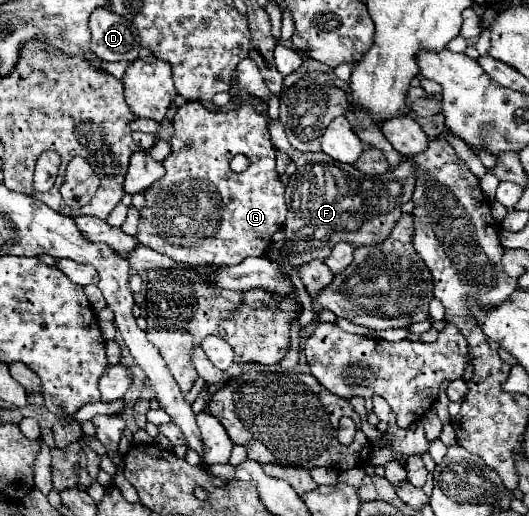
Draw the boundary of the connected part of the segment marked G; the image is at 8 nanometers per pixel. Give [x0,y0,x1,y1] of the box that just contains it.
[136,58,286,266]

